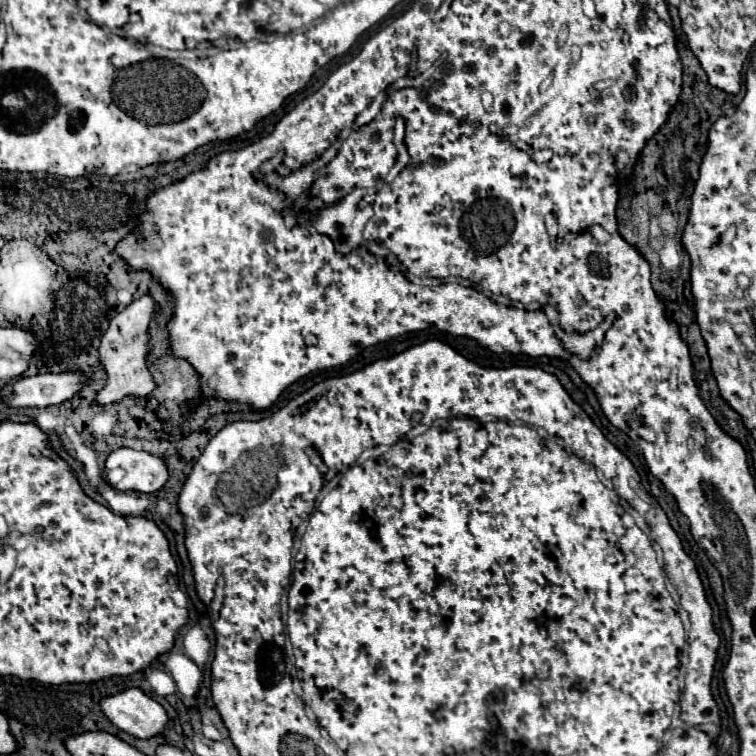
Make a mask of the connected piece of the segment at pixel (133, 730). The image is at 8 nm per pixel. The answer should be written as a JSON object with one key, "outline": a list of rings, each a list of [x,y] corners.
{"outline":[[[125,689],[123,693],[105,697],[101,709],[115,727],[137,739],[159,735],[169,721],[163,705],[147,697],[141,689]]]}

